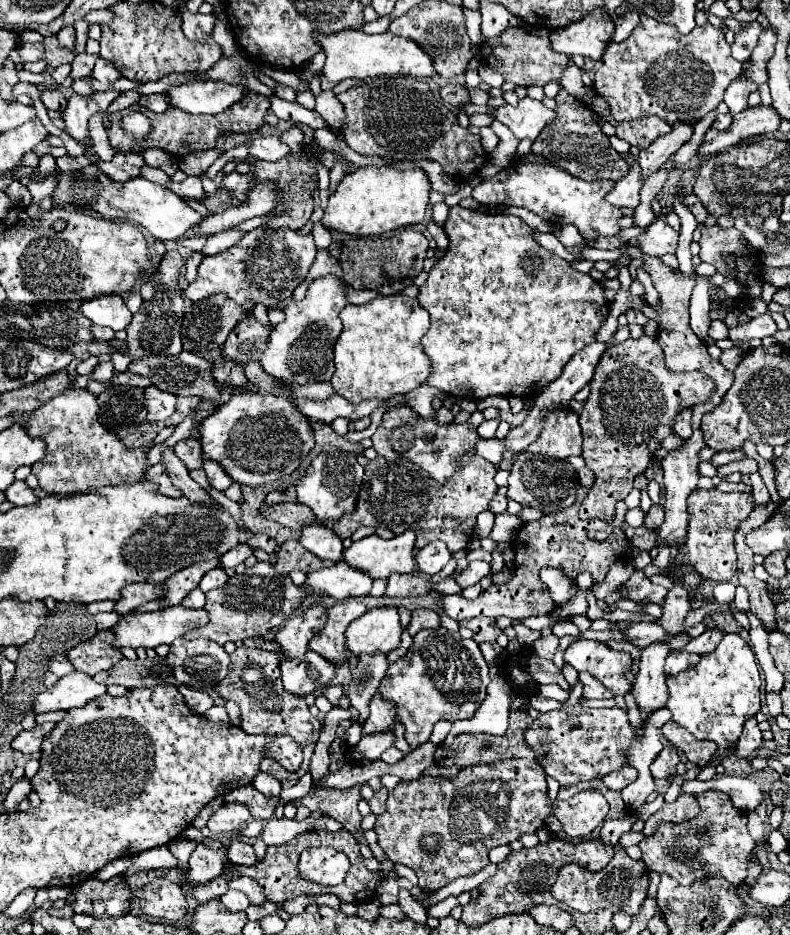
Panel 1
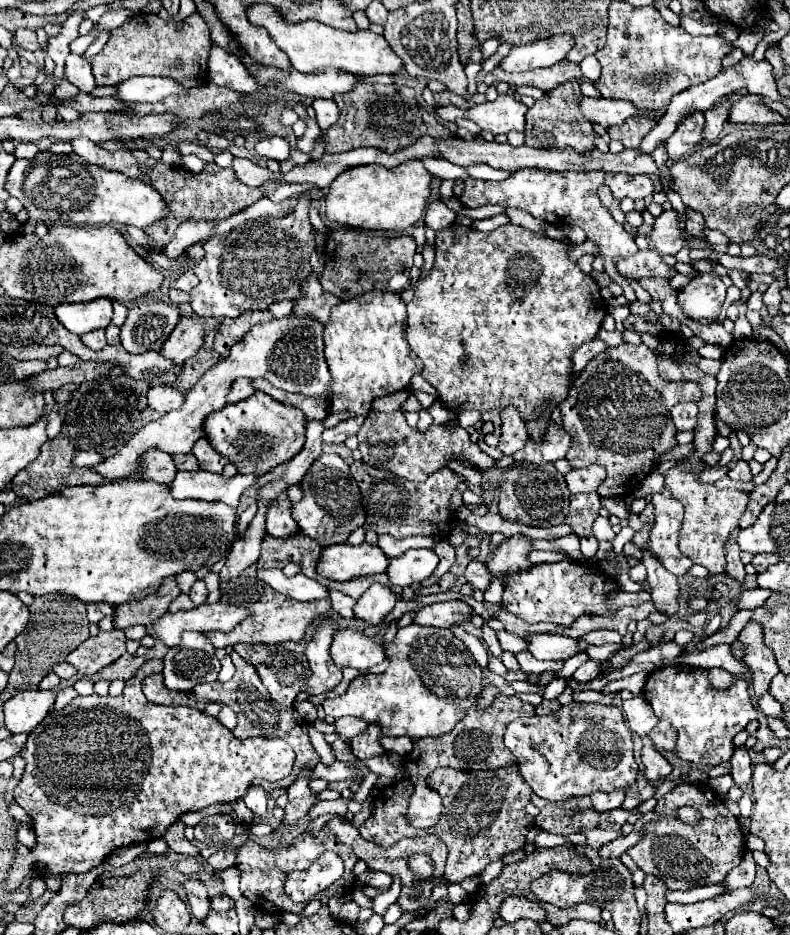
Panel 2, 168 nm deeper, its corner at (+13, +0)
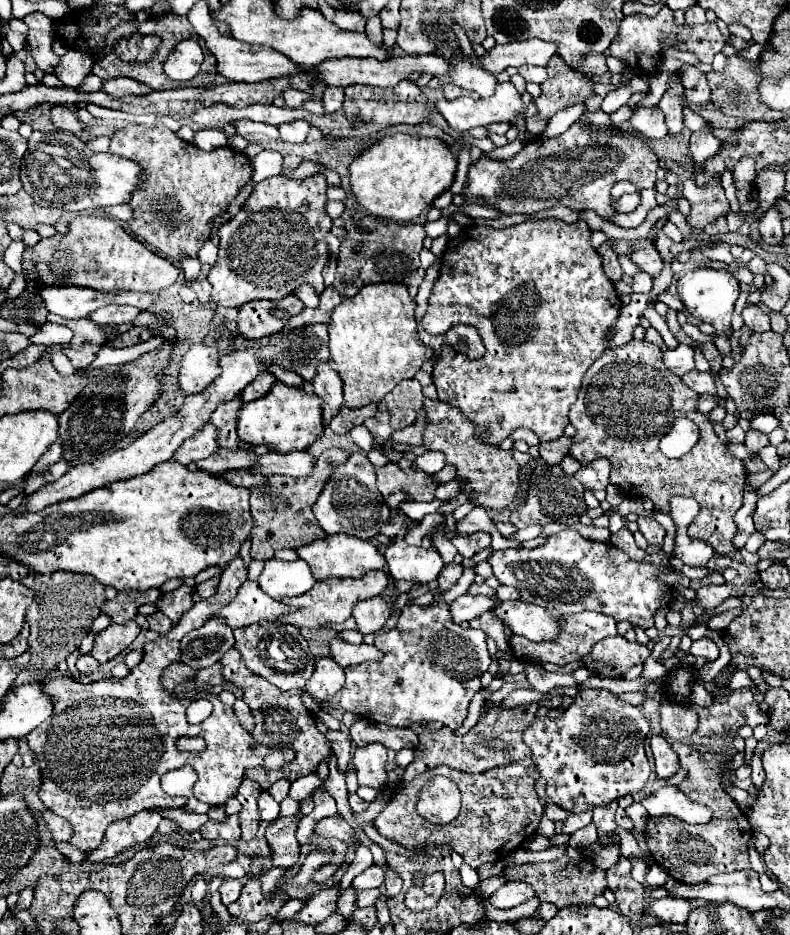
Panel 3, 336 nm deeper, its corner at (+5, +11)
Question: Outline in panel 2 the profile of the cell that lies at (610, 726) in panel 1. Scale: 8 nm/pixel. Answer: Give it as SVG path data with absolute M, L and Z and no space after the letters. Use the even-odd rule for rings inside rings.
M570 702L562 706L558 712L552 712L548 716L518 718L508 724L504 744L516 756L520 774L532 788L532 792L550 802L564 802L568 798L592 796L596 792L626 790L636 782L638 776L638 764L632 754L634 748L632 732L618 706Z

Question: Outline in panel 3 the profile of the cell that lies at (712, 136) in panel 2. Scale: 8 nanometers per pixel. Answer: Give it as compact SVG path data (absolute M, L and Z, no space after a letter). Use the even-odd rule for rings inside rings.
M710 129L706 131L696 131L690 137L690 155L692 161L700 167L708 157L712 157L712 153L720 151L720 141L712 135Z

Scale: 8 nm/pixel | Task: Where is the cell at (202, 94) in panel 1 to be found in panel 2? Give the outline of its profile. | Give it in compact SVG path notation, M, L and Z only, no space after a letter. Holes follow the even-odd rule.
M162 76L130 78L116 84L116 98L122 102L158 102L170 94L184 96L188 94L188 88L184 88L172 78Z

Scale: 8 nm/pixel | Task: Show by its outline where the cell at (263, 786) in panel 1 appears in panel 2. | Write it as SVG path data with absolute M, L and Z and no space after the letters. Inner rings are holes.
M250 786L246 796L244 796L246 806L254 812L256 818L262 818L266 814L266 802L268 802L268 794L260 788L260 786Z

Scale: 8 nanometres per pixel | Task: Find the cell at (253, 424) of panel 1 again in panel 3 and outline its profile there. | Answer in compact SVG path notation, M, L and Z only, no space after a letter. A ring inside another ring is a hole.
M276 381L272 389L250 403L244 403L238 409L238 437L242 443L248 445L268 445L276 453L292 453L292 451L304 451L308 445L312 445L322 435L322 417L320 417L320 399L314 393L306 393L304 389L294 389L284 385L282 381Z

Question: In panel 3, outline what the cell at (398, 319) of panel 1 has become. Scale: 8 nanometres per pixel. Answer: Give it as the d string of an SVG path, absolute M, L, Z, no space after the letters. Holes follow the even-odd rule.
M370 283L356 297L344 297L332 311L330 353L338 375L344 381L344 405L360 409L378 403L402 379L412 379L424 361L430 361L434 349L424 345L416 331L414 299L406 285Z

